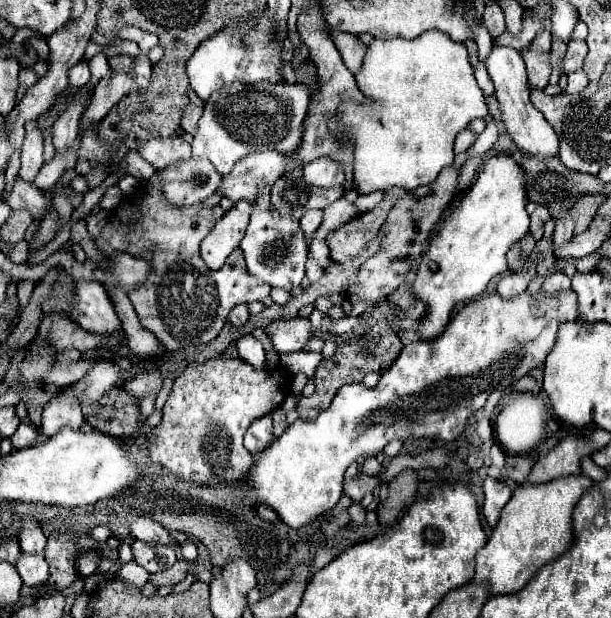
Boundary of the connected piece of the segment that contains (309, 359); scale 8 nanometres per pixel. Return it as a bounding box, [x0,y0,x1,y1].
[280,350,322,378]

